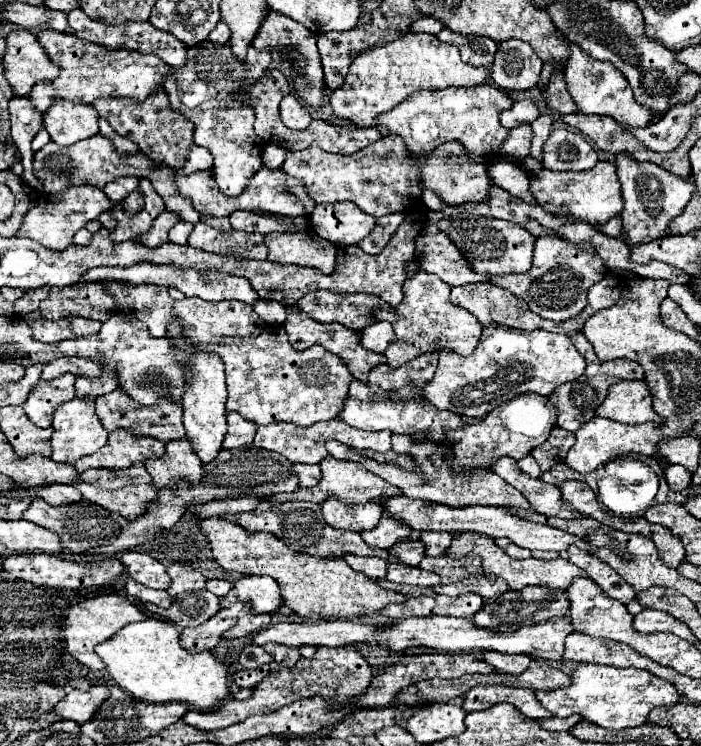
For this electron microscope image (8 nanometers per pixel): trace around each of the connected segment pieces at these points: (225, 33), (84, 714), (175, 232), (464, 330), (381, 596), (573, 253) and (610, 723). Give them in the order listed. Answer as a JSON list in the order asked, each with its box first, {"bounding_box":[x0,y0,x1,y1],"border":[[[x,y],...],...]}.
[{"bounding_box":[208,21,230,44],"border":[[[220,21],[216,28],[212,30],[212,34],[208,36],[208,40],[214,42],[214,44],[226,44],[230,40],[230,30],[228,30],[226,23]]]},{"bounding_box":[54,686,110,724],"border":[[[94,686],[94,690],[82,692],[82,690],[72,690],[60,704],[54,708],[54,712],[66,720],[74,720],[78,724],[94,720],[96,710],[104,700],[110,698],[110,690],[106,686]]]},{"bounding_box":[170,220,194,244],"border":[[[184,220],[176,222],[172,226],[172,230],[170,230],[170,242],[174,242],[174,244],[186,244],[188,234],[192,232],[192,228],[194,228],[194,224],[190,224],[190,222],[184,222]]]},{"bounding_box":[378,270,482,368],"border":[[[420,270],[414,278],[408,278],[404,284],[404,300],[400,306],[392,310],[378,310],[378,318],[392,322],[396,332],[396,344],[392,344],[384,356],[390,368],[400,368],[402,364],[426,354],[426,352],[440,352],[452,350],[456,354],[468,356],[474,352],[482,326],[472,314],[466,310],[458,310],[450,306],[450,286],[446,286],[436,274],[428,274]]]},{"bounding_box":[200,518,406,620],"border":[[[224,518],[200,520],[202,532],[212,544],[216,562],[228,572],[270,576],[278,582],[282,592],[282,604],[288,606],[294,614],[318,620],[318,618],[354,618],[354,616],[374,616],[388,604],[406,602],[404,594],[382,588],[378,582],[368,580],[364,574],[354,572],[344,558],[314,558],[308,554],[292,552],[282,540],[274,534],[250,534],[240,530],[238,524]]]},{"bounding_box":[490,236,606,322],"border":[[[540,236],[534,248],[534,264],[526,274],[494,276],[490,282],[526,300],[530,310],[534,310],[538,316],[554,322],[564,322],[578,316],[586,308],[588,288],[594,282],[602,280],[604,274],[606,268],[602,266],[602,258],[598,258],[596,252],[580,250],[578,246],[560,242],[560,238],[556,236]]]},{"bounding_box":[538,664,680,730],"border":[[[576,664],[572,678],[572,686],[552,692],[538,692],[538,700],[560,718],[580,714],[588,722],[608,728],[608,730],[624,730],[632,726],[640,726],[646,722],[650,710],[660,706],[674,706],[680,700],[678,690],[672,682],[654,676],[648,670],[640,668],[614,668],[600,664]]]}]

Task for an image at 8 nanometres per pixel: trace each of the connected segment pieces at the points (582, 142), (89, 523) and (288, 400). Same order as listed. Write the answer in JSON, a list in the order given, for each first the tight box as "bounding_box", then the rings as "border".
[{"bounding_box":[542,130,598,170],"border":[[[552,130],[544,142],[544,160],[542,164],[550,170],[588,170],[598,162],[598,152],[594,146],[580,134],[572,130]]]},{"bounding_box":[24,498,124,554],"border":[[[36,498],[30,508],[24,512],[24,518],[42,526],[42,528],[48,528],[52,532],[56,532],[60,538],[62,538],[62,546],[64,550],[72,552],[72,554],[80,554],[80,552],[86,552],[90,548],[96,548],[96,546],[102,546],[102,544],[110,544],[118,538],[118,534],[124,530],[124,518],[118,518],[116,514],[110,514],[108,510],[100,508],[100,506],[94,506],[86,500],[74,504],[74,506],[60,506],[60,508],[54,508],[54,506],[48,506],[42,498]]]},{"bounding_box":[194,328,352,428],"border":[[[268,328],[256,338],[220,338],[218,342],[198,342],[194,346],[200,352],[220,356],[224,362],[228,384],[226,410],[234,410],[256,424],[292,422],[306,428],[320,420],[338,418],[352,382],[340,358],[322,346],[294,352],[282,328]]]}]

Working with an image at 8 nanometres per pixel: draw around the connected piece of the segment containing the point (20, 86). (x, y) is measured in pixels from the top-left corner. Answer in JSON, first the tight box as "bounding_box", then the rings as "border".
{"bounding_box":[4,30,60,98],"border":[[[14,30],[6,38],[4,76],[16,96],[28,98],[28,90],[38,80],[54,80],[54,76],[60,76],[60,68],[48,58],[34,32]]]}

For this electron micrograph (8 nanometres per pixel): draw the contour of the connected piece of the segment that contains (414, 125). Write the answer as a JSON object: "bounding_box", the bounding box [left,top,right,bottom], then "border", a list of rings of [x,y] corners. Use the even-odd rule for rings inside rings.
{"bounding_box":[378,86,512,164],"border":[[[470,86],[470,88],[450,88],[450,90],[422,90],[406,98],[402,104],[398,104],[394,110],[382,114],[378,118],[378,130],[382,134],[398,134],[406,142],[408,150],[416,156],[428,156],[438,146],[446,142],[460,142],[466,146],[466,154],[474,164],[490,164],[496,154],[500,152],[500,144],[506,138],[508,130],[498,122],[498,114],[502,110],[510,110],[512,100],[506,92],[490,86]]]}

